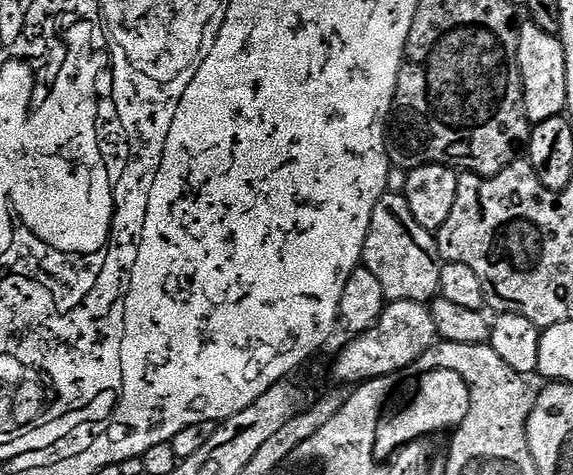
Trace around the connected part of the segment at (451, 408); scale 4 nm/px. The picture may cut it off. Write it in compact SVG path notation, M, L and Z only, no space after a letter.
M439 372L433 376L427 376L409 398L405 398L403 404L390 411L384 411L377 424L374 436L374 456L378 459L385 456L393 446L399 442L413 438L418 441L422 437L441 430L451 424L460 425L461 420L469 412L470 396L469 388L462 383L461 378L455 374Z

